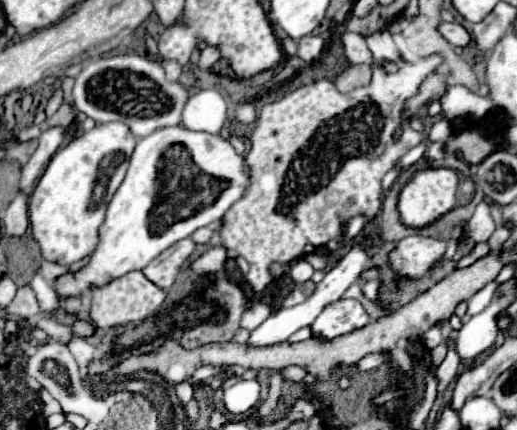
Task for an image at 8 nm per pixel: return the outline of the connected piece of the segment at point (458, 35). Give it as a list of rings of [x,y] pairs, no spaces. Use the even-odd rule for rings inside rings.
[[[442,23],[440,33],[456,47],[466,47],[472,41],[470,33],[460,23]]]

